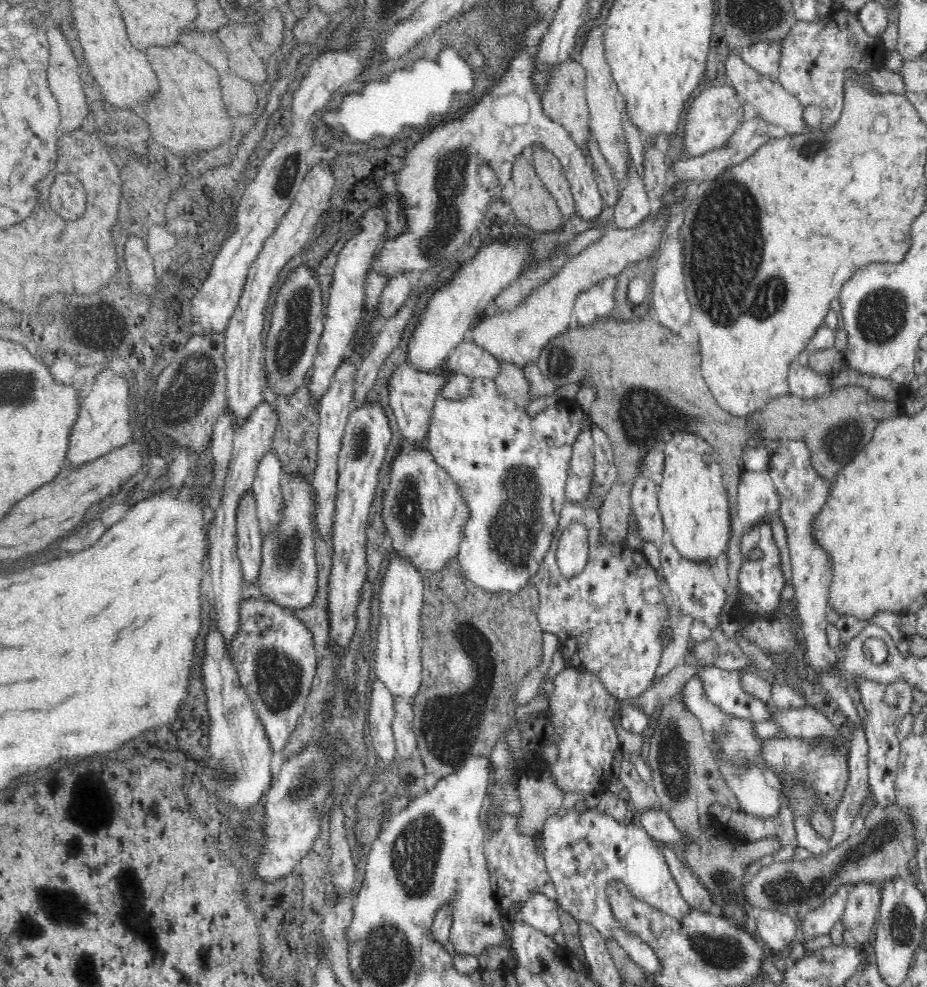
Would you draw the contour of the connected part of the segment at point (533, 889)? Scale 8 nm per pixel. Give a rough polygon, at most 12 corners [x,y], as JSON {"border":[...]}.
{"border":[[504,814],[485,831],[487,871],[499,912],[533,893],[556,900],[532,837]]}

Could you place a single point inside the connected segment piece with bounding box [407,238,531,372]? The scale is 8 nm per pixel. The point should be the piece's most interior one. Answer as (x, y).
(452, 310)

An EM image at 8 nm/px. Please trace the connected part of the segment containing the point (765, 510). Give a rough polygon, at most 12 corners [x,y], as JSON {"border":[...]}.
{"border":[[766,469],[743,470],[738,518],[747,527],[778,514]]}

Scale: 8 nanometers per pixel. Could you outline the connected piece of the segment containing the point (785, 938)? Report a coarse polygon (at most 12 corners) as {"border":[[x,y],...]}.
{"border":[[762,909],[756,927],[768,952],[785,955],[798,922]]}

